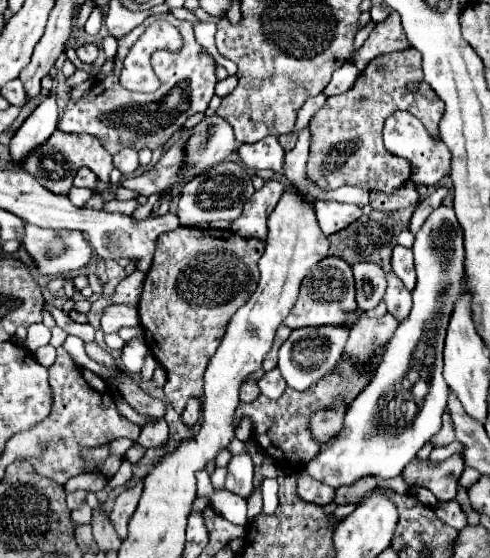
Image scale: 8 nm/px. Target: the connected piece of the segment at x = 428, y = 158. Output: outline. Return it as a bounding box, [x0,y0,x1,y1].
[383,110,451,186]

